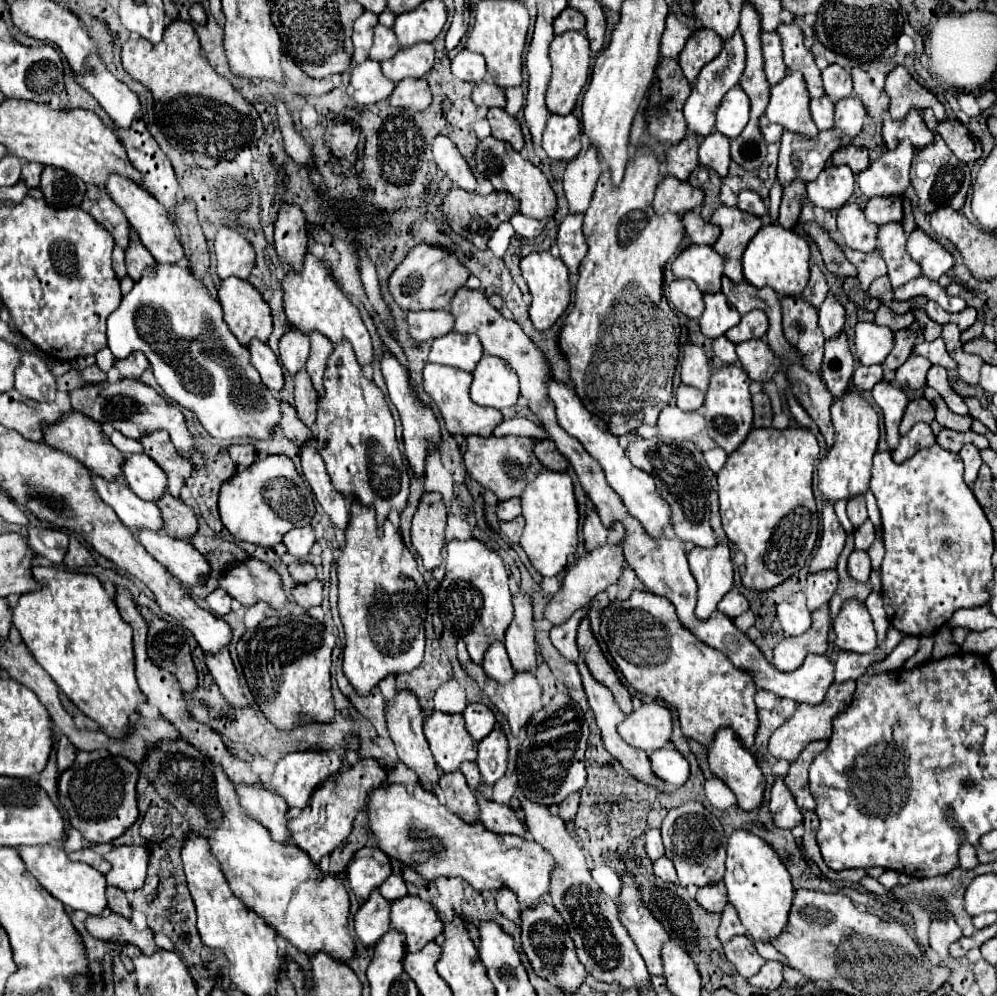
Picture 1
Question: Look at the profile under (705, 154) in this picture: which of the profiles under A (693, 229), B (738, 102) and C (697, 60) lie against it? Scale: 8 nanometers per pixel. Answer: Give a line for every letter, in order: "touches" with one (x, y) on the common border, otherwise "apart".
A: apart
B: touches (722, 134)
C: apart

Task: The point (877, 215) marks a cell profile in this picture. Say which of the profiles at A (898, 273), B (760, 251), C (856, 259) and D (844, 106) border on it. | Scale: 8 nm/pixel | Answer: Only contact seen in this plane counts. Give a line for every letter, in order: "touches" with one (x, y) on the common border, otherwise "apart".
A: touches (890, 222)
B: apart
C: apart
D: apart

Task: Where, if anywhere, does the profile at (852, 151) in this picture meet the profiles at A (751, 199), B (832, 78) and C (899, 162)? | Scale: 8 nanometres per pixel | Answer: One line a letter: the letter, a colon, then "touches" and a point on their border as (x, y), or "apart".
A: apart
B: apart
C: touches (864, 168)

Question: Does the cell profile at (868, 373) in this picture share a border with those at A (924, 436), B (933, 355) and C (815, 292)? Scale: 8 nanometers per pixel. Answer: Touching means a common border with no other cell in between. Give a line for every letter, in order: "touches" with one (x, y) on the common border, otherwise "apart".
A: apart
B: apart
C: apart

